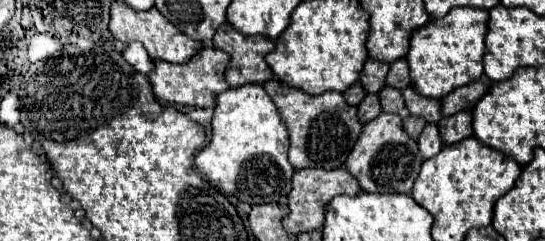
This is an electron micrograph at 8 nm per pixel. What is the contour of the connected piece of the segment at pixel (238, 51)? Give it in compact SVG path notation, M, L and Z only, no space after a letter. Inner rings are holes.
M222 23L212 43L216 49L222 49L230 55L230 63L226 67L226 83L230 87L264 83L272 77L272 71L264 61L264 55L274 49L272 39L264 35L242 35L230 23Z

